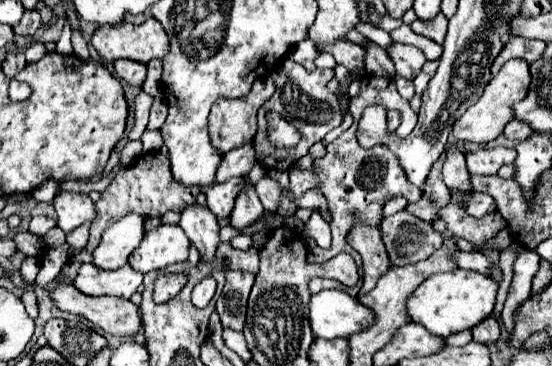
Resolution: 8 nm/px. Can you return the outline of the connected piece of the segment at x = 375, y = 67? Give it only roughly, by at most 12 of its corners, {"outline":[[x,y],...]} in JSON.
{"outline":[[370,41],[362,47],[368,55],[366,73],[394,77],[394,63],[386,51]]}

